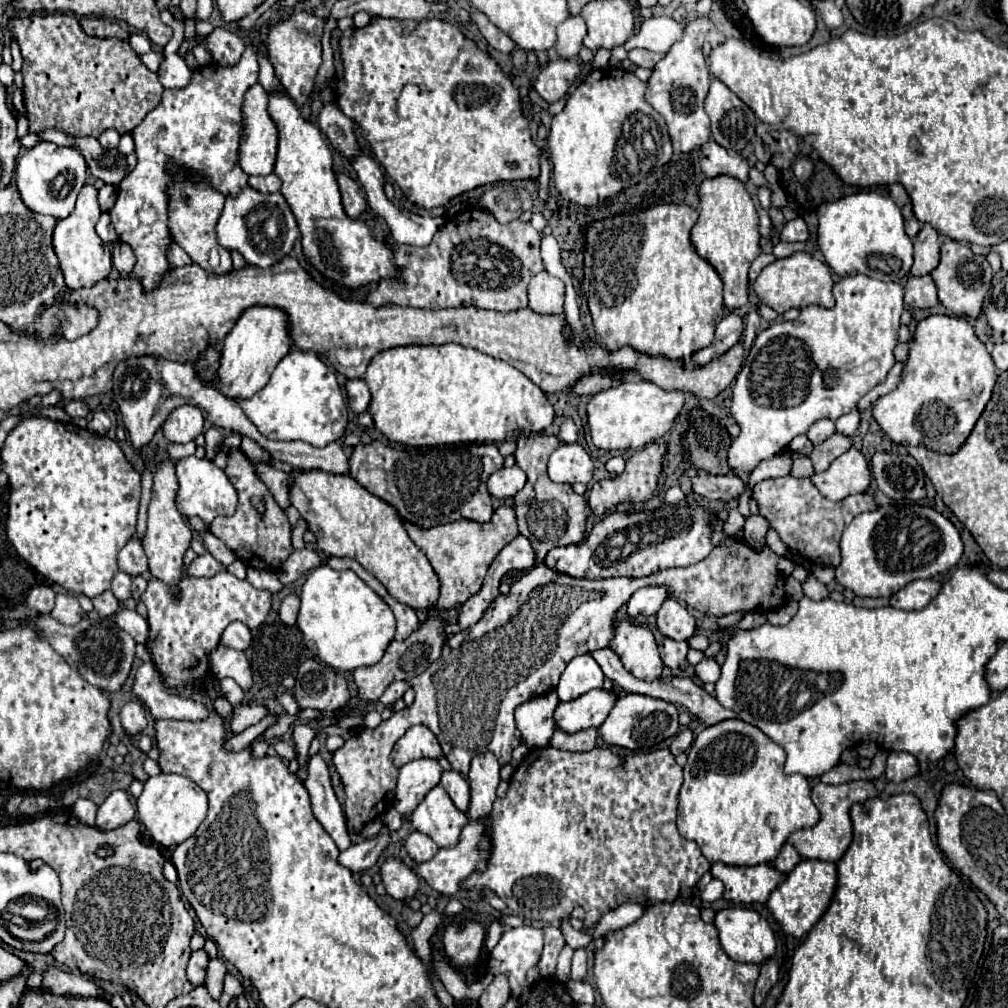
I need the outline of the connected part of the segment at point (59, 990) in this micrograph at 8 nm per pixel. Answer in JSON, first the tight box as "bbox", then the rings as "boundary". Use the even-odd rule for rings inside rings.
{"bbox":[43,965,111,999],"boundary":[[[51,965],[43,973],[43,989],[55,993],[55,995],[83,995],[83,997],[103,997],[111,999],[111,993],[101,989],[97,983],[91,979],[71,973],[71,971],[61,971],[59,967]]]}

